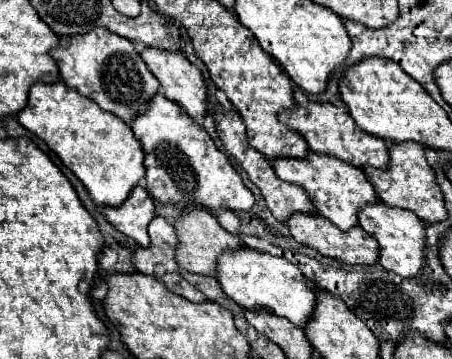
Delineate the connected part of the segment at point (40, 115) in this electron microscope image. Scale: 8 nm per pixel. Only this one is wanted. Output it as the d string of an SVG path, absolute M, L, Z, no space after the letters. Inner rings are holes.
M63 81L57 83L35 83L29 91L27 107L19 113L19 123L35 133L39 139L43 139L51 151L57 153L57 157L63 161L65 167L69 167L81 183L87 187L89 195L99 207L119 207L127 201L131 189L145 177L145 165L143 165L143 149L141 143L135 139L133 131L125 121L115 117L113 113L103 111L95 101L89 97L79 95L75 89L67 87Z

